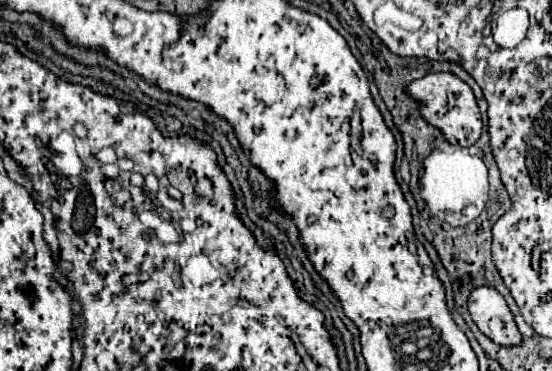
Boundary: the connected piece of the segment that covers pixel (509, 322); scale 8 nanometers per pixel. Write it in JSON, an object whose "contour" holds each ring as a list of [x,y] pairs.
{"contour":[[[479,286],[469,296],[469,312],[477,328],[501,346],[521,346],[523,336],[505,298],[491,286]]]}

